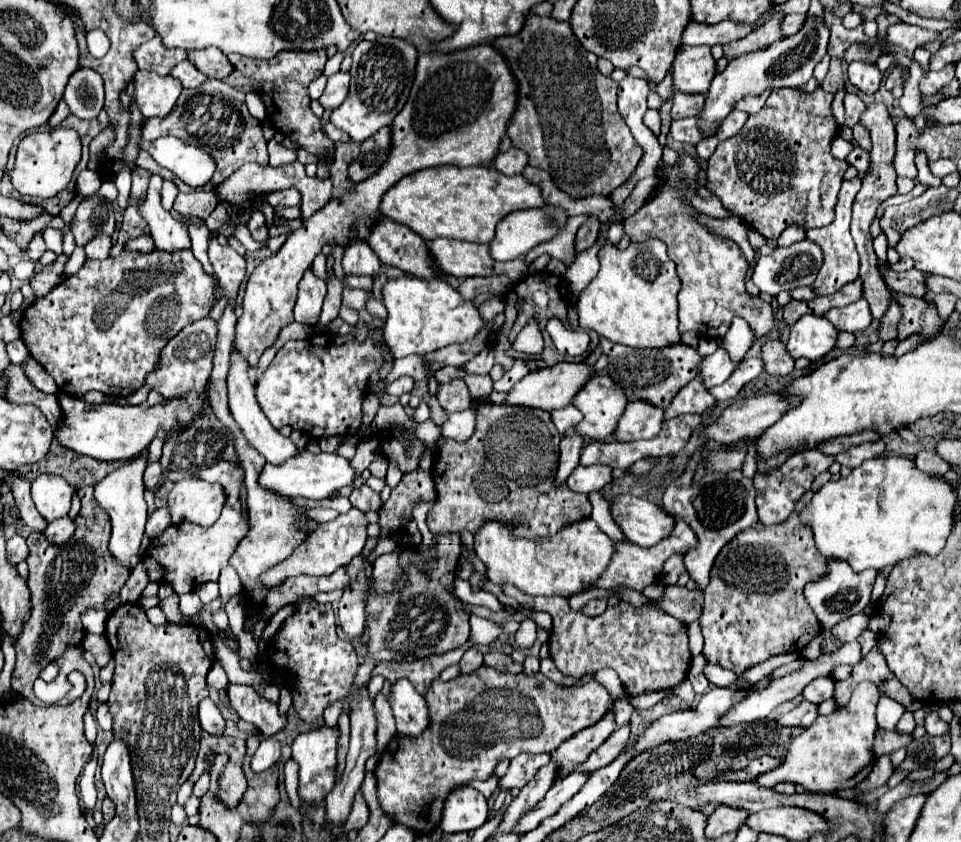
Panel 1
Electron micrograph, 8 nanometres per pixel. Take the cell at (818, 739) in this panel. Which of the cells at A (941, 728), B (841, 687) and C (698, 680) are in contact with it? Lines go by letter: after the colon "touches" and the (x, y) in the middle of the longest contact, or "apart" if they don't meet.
A: apart
B: touches (847, 702)
C: apart

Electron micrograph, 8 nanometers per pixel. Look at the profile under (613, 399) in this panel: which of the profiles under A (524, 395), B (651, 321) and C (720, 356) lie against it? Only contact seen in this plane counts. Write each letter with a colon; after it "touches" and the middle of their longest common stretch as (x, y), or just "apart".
A: touches (581, 388)
B: apart
C: apart

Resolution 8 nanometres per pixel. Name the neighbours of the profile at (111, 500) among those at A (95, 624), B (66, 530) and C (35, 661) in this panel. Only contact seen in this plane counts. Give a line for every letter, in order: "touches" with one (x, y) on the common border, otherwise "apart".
A: apart
B: apart
C: touches (110, 531)

